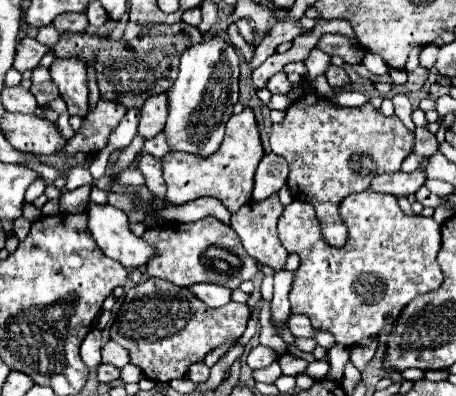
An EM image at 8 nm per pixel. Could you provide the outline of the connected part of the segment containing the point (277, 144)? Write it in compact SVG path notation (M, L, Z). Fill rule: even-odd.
M305 94L303 98L295 100L283 118L281 124L273 124L271 130L271 152L277 156L283 156L289 164L289 178L287 186L293 194L293 198L313 204L315 214L321 222L321 234L323 240L329 246L343 246L347 242L347 228L339 216L339 204L345 196L351 192L367 190L371 180L385 172L397 172L403 164L403 160L413 152L415 138L413 132L403 126L403 122L397 116L383 116L377 108L373 108L369 102L361 108L339 108L331 100L321 98L319 94Z

